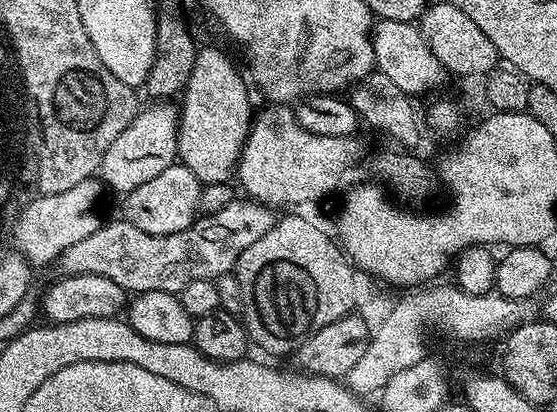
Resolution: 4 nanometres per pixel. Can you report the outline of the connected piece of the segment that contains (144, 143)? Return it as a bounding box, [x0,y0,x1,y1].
[101,100,179,196]

